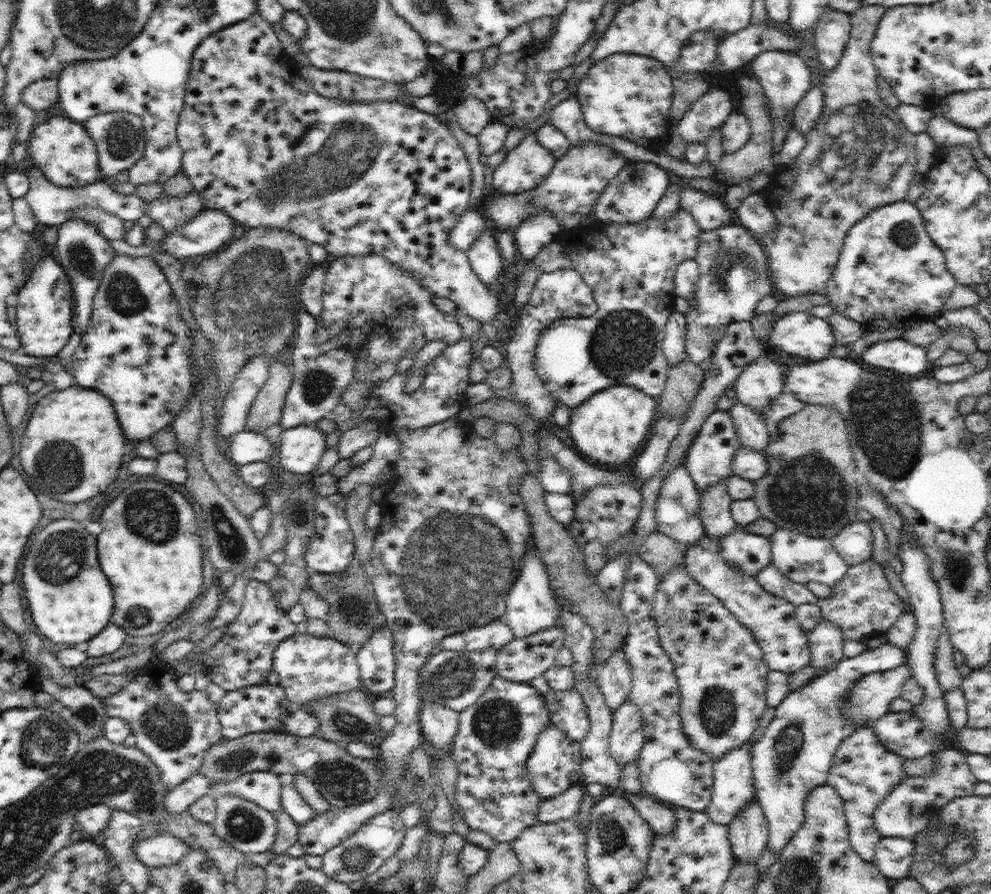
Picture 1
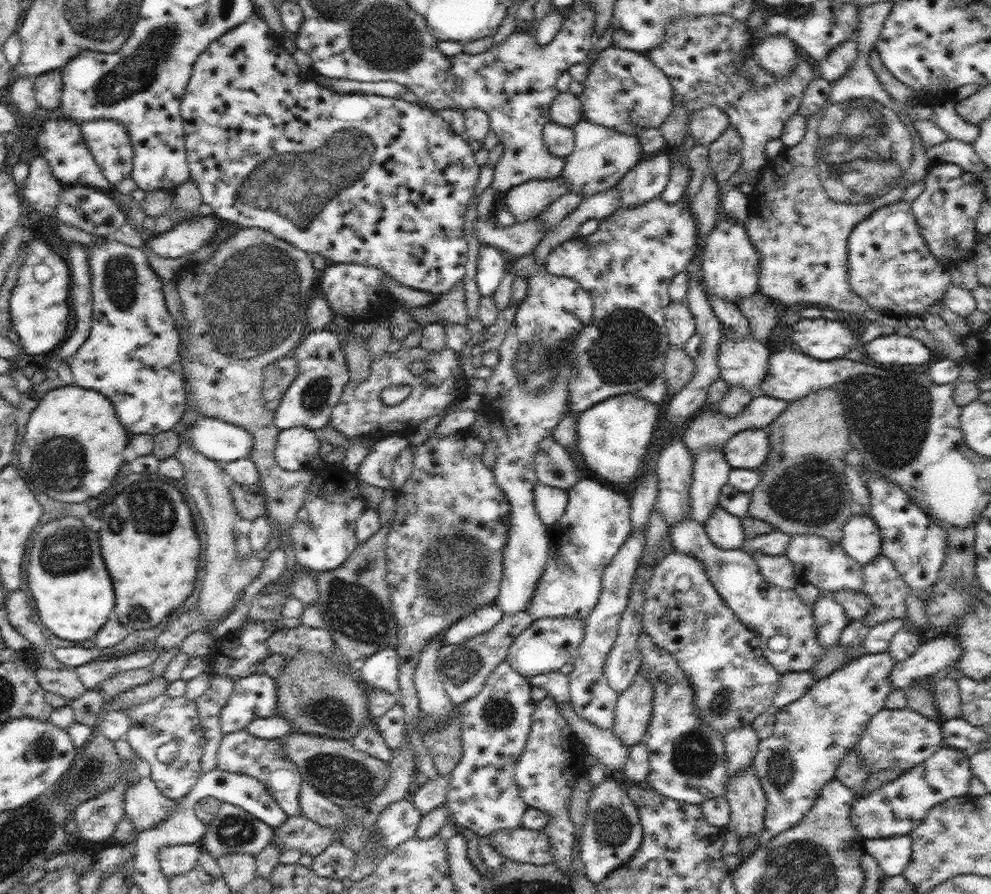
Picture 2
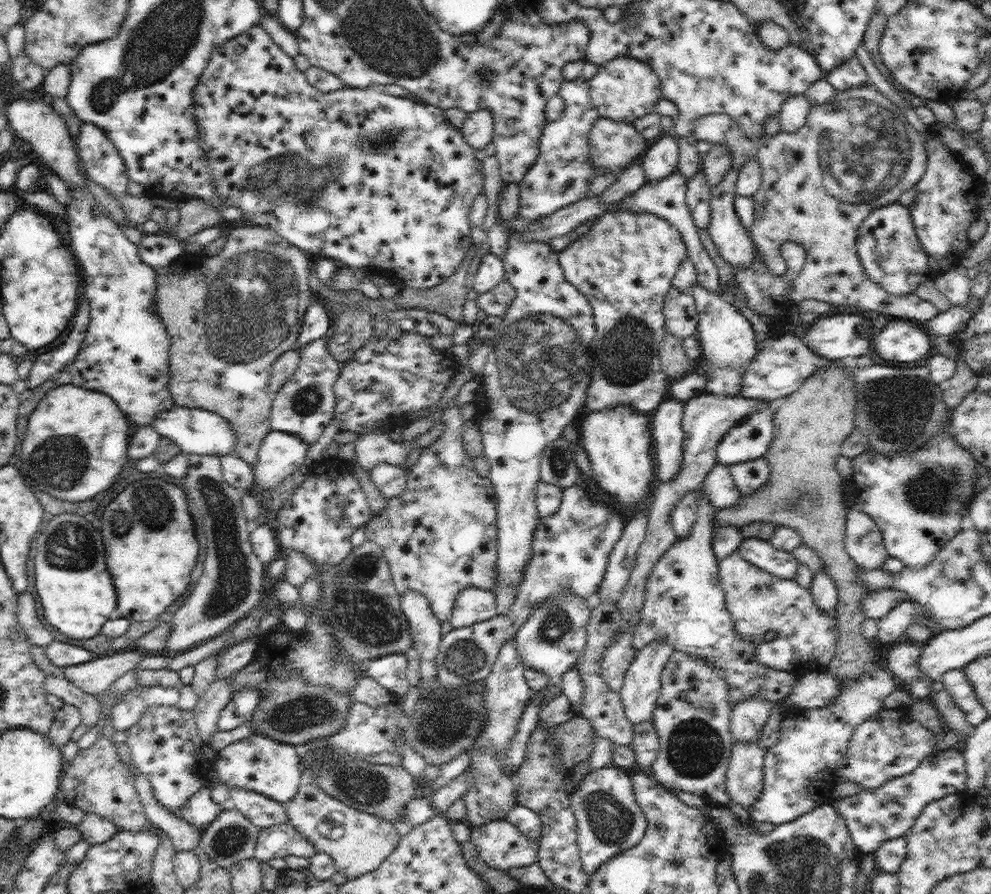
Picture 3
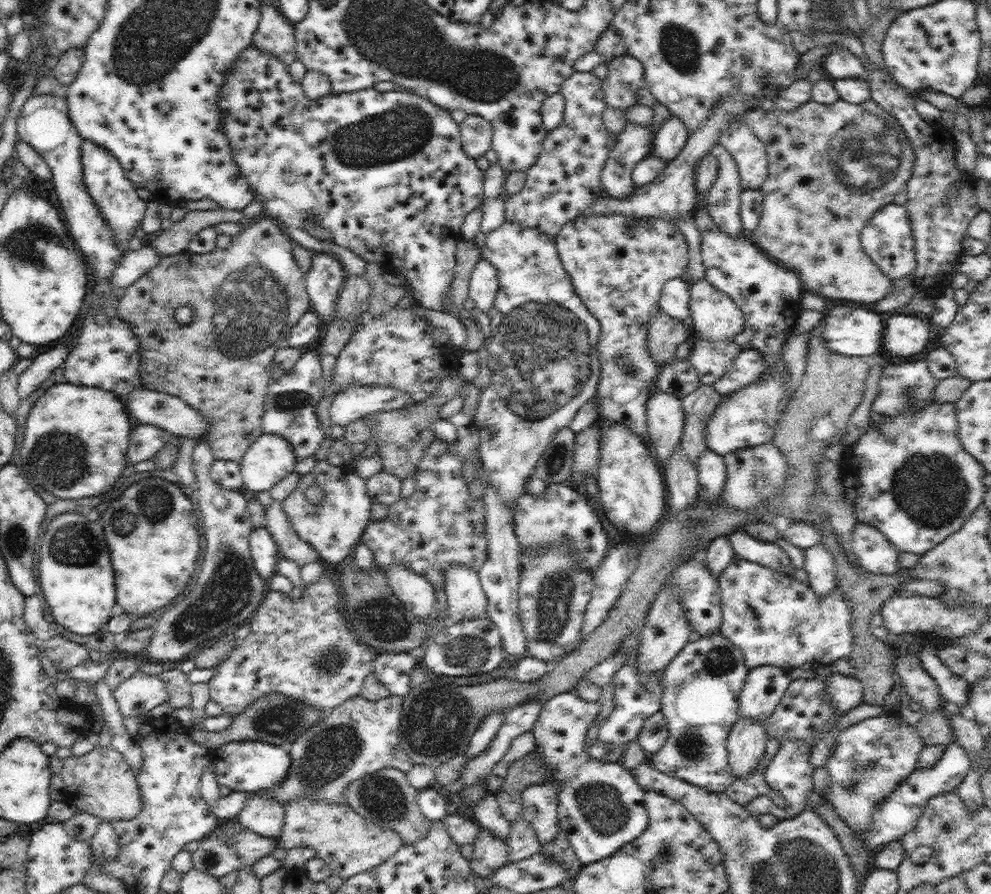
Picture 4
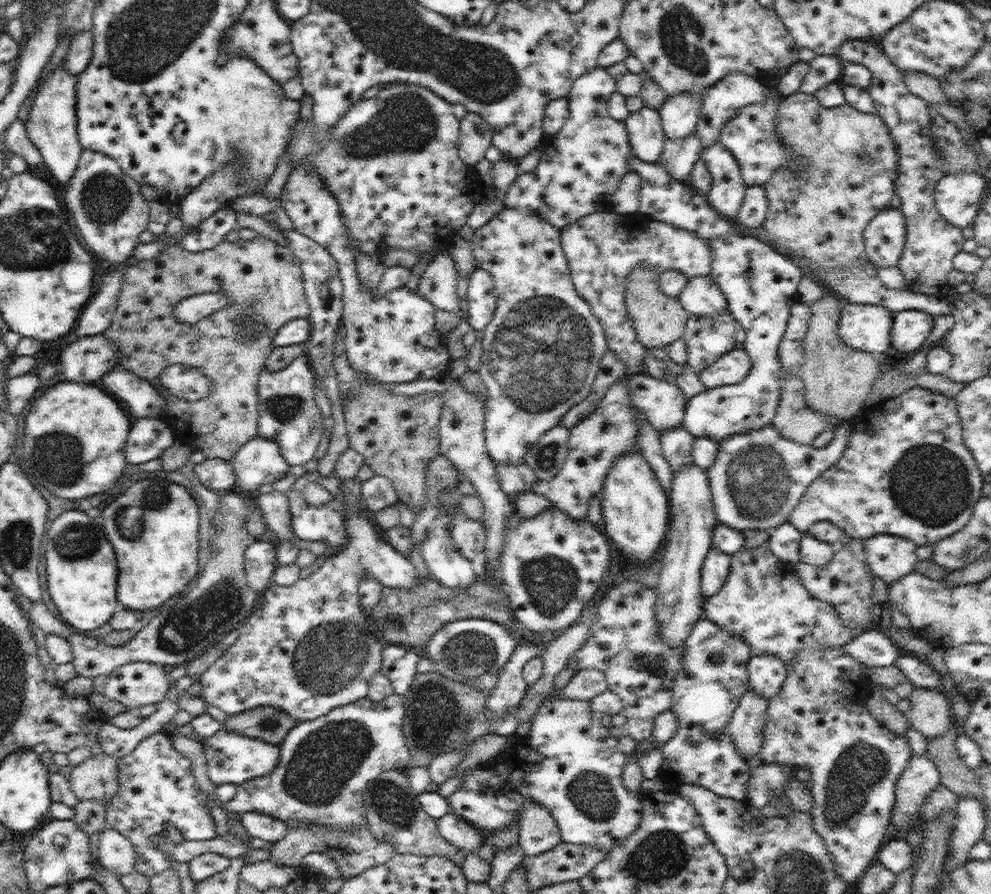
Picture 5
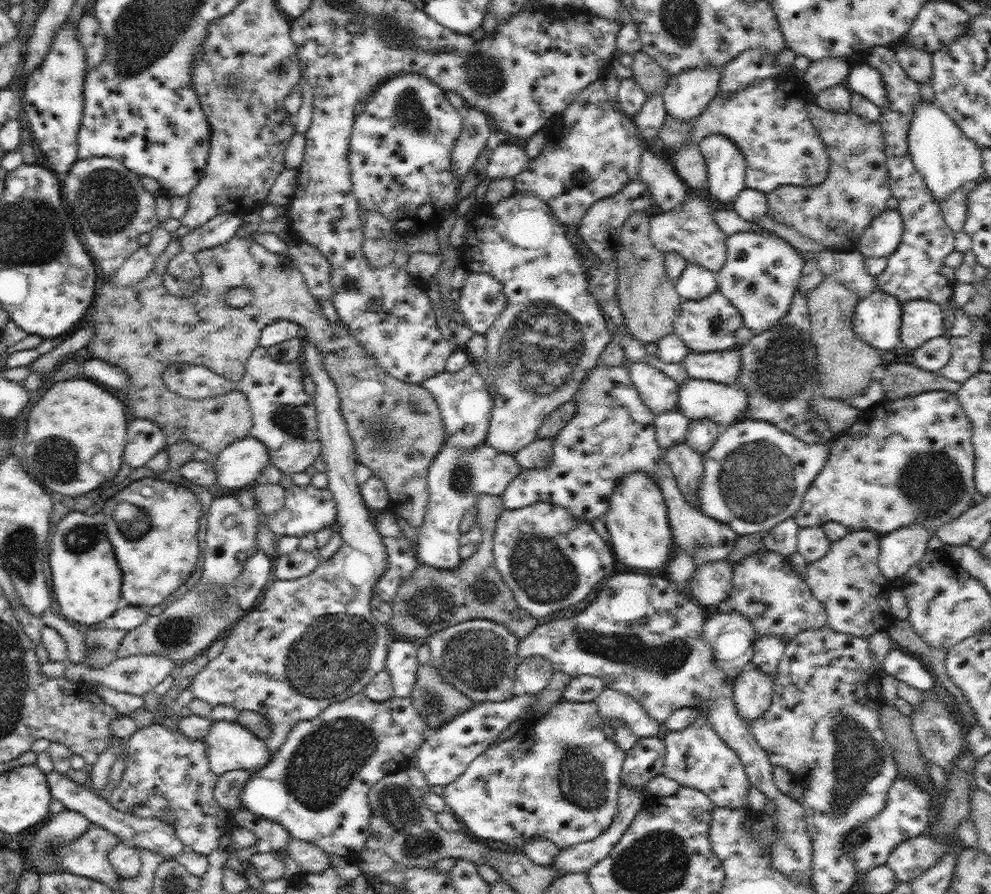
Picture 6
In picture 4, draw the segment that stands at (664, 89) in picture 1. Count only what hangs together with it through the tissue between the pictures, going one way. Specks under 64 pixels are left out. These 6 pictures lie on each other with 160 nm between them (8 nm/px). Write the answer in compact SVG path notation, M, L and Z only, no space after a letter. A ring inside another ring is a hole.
M622 56L607 62L608 75L601 80L604 102L610 108L626 112L638 104L637 92L645 85L644 67L640 60Z

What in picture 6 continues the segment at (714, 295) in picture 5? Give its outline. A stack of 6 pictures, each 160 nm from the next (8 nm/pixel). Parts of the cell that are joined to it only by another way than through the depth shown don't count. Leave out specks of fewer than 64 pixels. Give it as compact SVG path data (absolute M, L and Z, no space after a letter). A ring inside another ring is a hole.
M687 263L680 279L675 283L676 291L682 300L700 301L716 291L715 273L694 263Z

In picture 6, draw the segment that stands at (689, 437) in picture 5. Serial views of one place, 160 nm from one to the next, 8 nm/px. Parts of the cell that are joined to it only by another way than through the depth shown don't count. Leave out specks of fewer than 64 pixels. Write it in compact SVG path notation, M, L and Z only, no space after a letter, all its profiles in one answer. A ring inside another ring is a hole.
M678 407L655 415L656 438L662 451L685 442L691 421Z

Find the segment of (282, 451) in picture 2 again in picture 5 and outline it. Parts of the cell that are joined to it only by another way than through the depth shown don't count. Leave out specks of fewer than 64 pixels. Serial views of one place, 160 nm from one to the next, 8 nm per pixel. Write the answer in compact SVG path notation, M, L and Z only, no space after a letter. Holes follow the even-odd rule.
M260 436L250 439L230 461L237 485L243 490L256 490L265 482L274 483L288 473L290 467L278 444Z

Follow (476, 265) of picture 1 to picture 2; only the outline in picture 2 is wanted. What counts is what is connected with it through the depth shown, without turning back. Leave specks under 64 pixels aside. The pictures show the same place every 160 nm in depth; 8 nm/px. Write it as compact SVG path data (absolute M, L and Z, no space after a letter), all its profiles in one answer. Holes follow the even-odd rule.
M484 244L480 247L476 283L482 297L492 297L500 286L507 268L503 255L498 247Z

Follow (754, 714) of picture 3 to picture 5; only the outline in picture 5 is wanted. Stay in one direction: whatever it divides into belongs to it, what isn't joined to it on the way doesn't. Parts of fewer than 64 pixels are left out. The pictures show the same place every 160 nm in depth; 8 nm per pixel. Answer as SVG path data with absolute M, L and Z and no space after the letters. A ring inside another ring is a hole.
M757 654L747 664L749 688L768 700L776 696L786 677L787 666L775 654Z

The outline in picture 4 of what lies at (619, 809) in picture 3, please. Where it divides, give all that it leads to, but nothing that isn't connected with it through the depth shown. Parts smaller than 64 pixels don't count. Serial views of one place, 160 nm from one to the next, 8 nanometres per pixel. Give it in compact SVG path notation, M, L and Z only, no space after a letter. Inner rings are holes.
M566 691L553 696L542 705L532 728L536 752L540 753L540 762L546 770L546 780L549 781L546 783L561 784L557 807L560 826L566 831L568 840L583 866L610 858L626 843L636 840L649 825L649 816L644 805L646 793L631 772L628 772L621 762L597 760L590 756L589 751L586 751L589 726L598 716L600 707L599 701L586 702L577 696L575 691Z

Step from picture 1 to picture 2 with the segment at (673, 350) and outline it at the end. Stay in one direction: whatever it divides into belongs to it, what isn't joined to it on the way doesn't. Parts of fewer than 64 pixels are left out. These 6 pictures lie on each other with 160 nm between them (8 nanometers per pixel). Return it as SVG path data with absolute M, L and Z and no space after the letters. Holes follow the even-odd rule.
M671 301L665 313L665 326L669 344L674 346L684 346L692 335L697 335L696 321L687 301Z

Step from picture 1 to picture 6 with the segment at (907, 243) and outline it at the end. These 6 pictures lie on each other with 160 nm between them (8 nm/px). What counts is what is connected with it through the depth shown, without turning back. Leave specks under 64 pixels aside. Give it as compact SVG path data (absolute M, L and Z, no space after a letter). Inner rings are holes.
M887 208L864 229L856 250L864 258L887 258L900 244L903 225L900 211Z

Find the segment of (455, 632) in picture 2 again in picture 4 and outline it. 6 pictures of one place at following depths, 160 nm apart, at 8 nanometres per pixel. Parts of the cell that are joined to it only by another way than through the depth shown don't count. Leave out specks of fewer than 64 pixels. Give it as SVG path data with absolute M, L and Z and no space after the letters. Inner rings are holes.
M449 564L445 570L445 585L443 586L447 598L447 612L449 621L460 622L463 618L470 618L487 612L488 599L482 588L479 574L463 564Z

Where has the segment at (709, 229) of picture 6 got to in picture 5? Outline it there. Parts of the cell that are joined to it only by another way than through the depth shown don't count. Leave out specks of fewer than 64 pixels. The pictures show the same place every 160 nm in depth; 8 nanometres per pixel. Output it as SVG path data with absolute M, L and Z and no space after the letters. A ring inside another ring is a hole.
M614 211L587 214L561 229L561 247L576 291L588 302L592 313L602 324L608 348L625 366L622 379L626 380L642 372L643 358L648 349L638 340L625 305L628 274L640 265L650 267L658 275L666 270L676 270L686 274L688 279L709 276L712 270L709 239L650 216L620 216Z

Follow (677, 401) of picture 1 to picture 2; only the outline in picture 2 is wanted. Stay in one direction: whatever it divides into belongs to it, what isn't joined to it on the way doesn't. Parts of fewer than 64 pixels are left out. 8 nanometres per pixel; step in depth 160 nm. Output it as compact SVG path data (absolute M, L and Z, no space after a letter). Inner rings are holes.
M669 345L665 360L665 384L668 399L682 391L695 373L695 362L679 346Z

